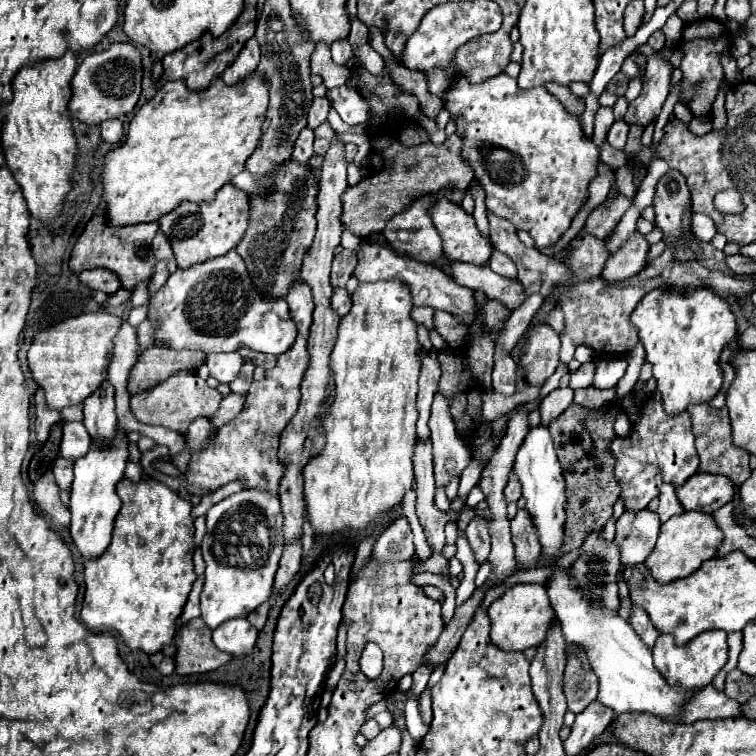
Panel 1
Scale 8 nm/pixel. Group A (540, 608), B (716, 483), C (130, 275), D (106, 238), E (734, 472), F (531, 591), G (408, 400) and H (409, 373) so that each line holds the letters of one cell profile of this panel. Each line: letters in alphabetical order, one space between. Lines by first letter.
A F
B
C D
E
G H

